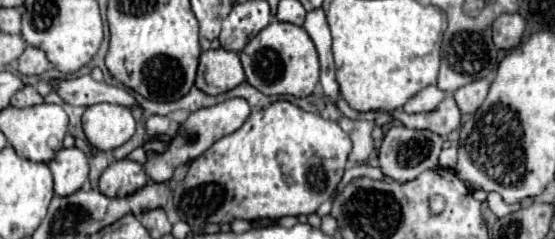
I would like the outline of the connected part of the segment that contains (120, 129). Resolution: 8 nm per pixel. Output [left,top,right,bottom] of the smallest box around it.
[82,104,136,150]

